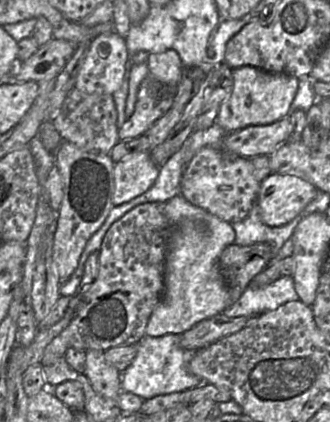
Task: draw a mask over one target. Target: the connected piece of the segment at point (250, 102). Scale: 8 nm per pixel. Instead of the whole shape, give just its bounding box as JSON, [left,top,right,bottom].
[216,66,299,133]

